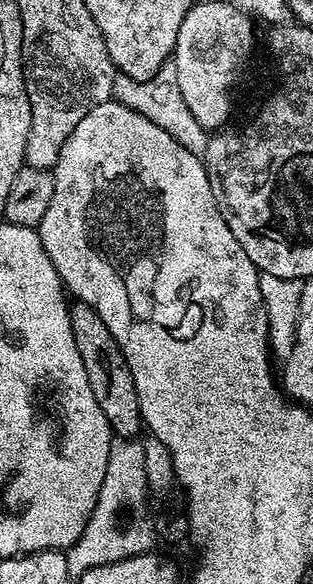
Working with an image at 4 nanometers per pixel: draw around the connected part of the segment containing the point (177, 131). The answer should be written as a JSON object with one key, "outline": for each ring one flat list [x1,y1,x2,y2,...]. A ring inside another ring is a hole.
{"outline":[[168,62,160,66,156,75,147,80,115,75,113,99,136,110,136,114,144,114,144,118,148,118,148,122,156,122,160,130,168,130,168,134,172,134,172,138,176,138,176,142,180,142,184,150,192,150,192,154,205,157,208,132,200,126,200,122,196,122,196,118,192,118,192,110,188,110,188,105,184,103,184,94,180,94,180,82,176,82,174,63]]}

